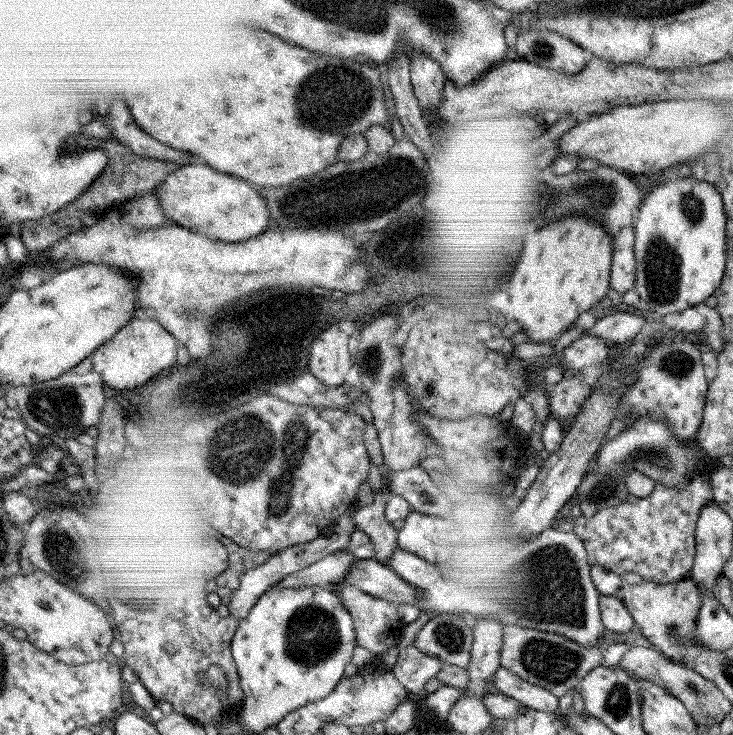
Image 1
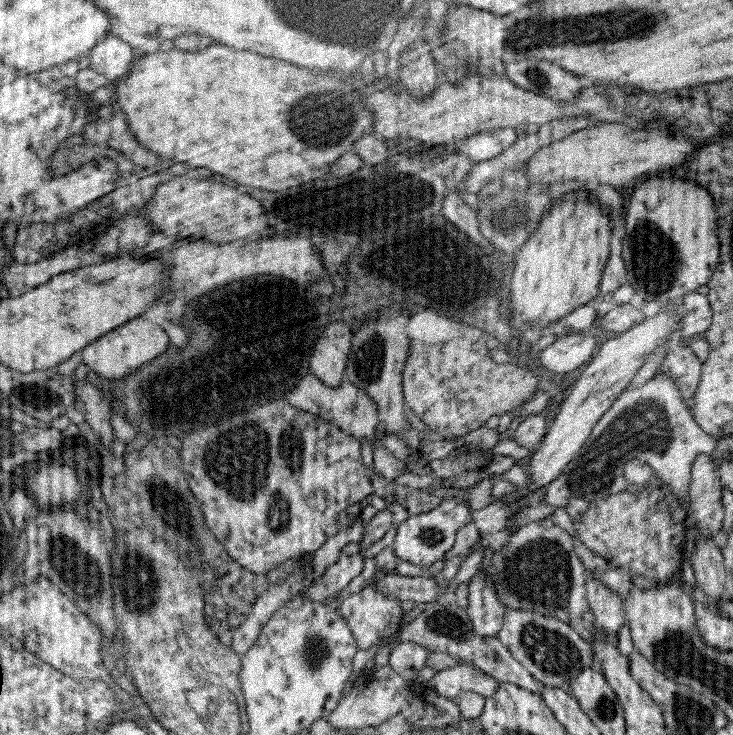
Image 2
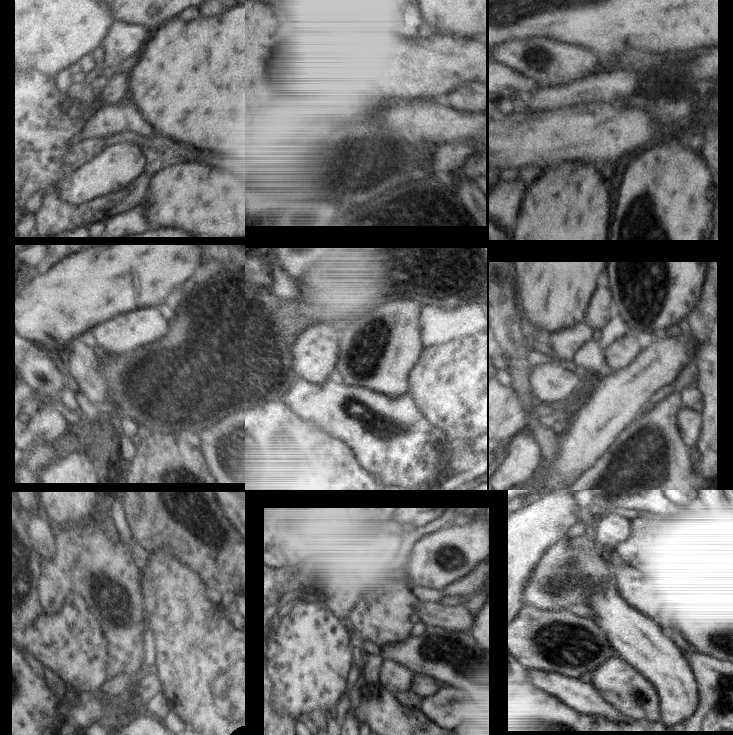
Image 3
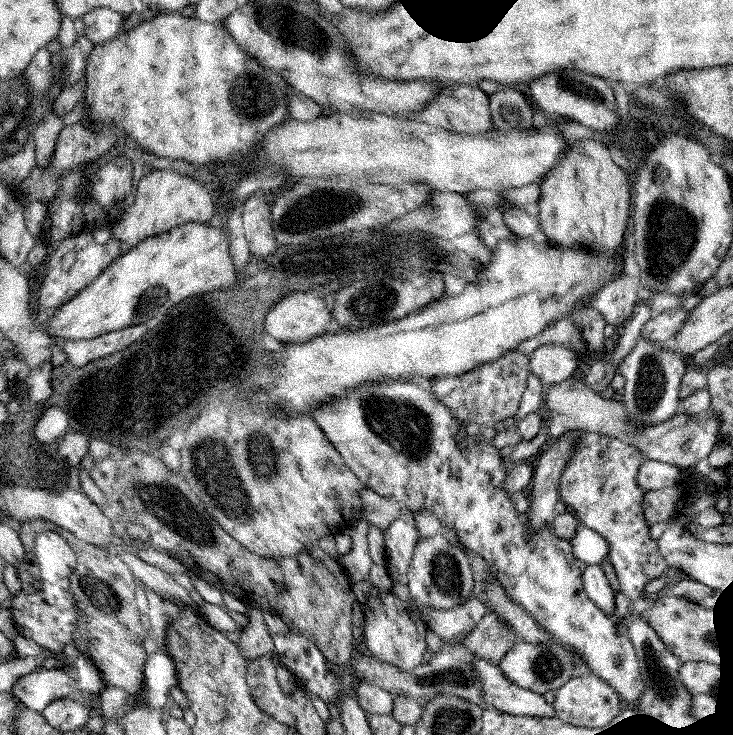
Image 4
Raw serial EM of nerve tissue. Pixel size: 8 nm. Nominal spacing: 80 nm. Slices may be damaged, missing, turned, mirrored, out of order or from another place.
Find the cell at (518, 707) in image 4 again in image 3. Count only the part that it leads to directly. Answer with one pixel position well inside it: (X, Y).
(577, 695)

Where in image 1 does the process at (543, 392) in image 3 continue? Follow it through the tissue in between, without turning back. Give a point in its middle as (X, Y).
(586, 351)

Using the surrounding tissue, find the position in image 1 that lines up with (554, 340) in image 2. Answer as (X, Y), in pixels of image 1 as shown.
(560, 339)

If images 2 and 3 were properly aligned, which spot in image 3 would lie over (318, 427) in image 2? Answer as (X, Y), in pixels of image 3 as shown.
(314, 426)

